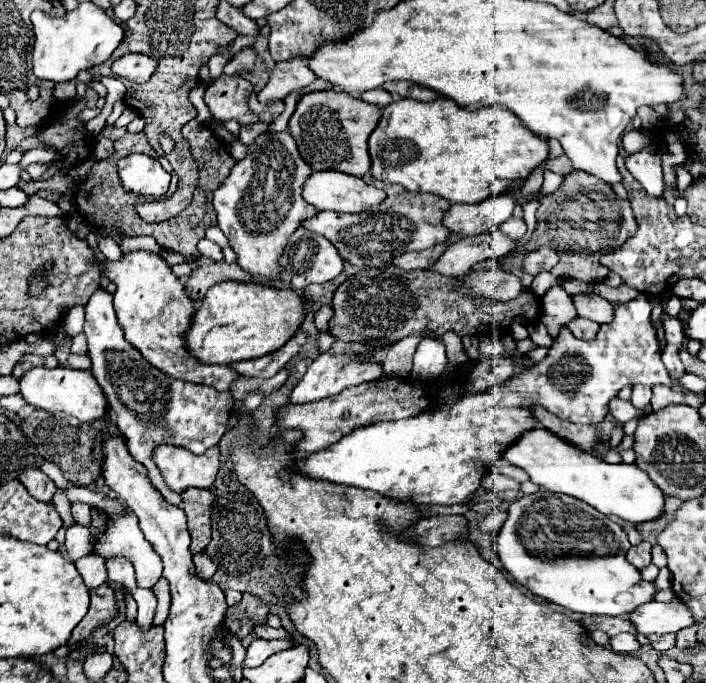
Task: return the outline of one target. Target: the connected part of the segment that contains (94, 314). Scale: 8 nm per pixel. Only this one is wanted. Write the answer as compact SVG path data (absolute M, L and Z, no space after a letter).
M98 289L86 305L84 333L88 339L88 357L92 359L92 375L104 389L110 409L116 413L116 425L126 439L126 447L136 461L148 469L148 478L171 505L181 502L180 494L171 490L152 461L158 445L178 445L196 455L218 445L228 429L232 409L230 391L216 391L214 387L168 377L154 369L126 339L116 321L112 295Z

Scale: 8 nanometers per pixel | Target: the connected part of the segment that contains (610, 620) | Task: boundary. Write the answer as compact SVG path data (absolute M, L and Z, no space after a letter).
M588 615L582 619L582 625L588 629L588 631L594 631L594 629L602 629L604 633L608 633L608 637L614 637L622 631L630 631L630 633L636 633L634 625L624 619L624 617L594 617L594 615Z

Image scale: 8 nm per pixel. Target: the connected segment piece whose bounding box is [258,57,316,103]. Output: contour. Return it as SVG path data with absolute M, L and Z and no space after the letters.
M290 57L288 61L276 63L276 67L270 71L266 87L258 93L258 99L262 103L270 103L272 99L282 101L288 93L306 87L314 79L316 75L310 71L304 57Z

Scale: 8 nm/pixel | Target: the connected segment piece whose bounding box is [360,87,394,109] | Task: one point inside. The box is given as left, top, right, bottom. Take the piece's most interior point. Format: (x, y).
(379, 97)

